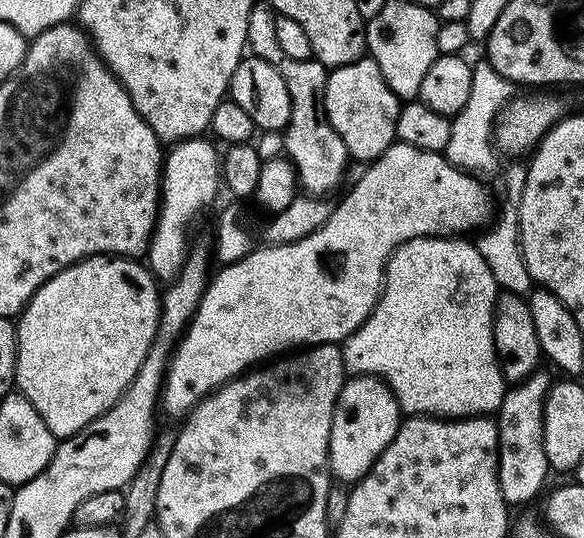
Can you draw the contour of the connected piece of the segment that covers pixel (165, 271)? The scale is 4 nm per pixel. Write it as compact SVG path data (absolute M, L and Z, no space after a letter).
M190 137L187 141L174 142L166 150L159 218L145 254L146 264L160 282L170 282L183 264L189 249L187 228L198 219L199 212L218 195L219 189L221 193L221 153L207 139Z

